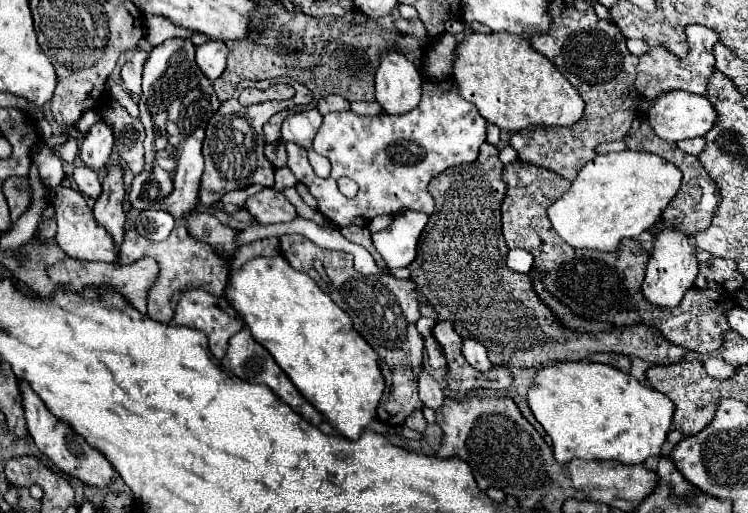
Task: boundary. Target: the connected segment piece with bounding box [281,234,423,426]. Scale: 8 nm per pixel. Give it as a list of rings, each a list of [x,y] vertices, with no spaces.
[[[299,234],[281,236],[281,252],[295,270],[307,272],[317,282],[321,282],[321,278],[313,270],[313,262],[321,260],[333,286],[327,290],[327,294],[341,310],[351,316],[355,330],[369,342],[381,364],[391,372],[391,388],[387,388],[383,400],[377,406],[377,418],[389,426],[401,426],[413,410],[423,406],[417,396],[417,368],[421,368],[423,362],[423,336],[419,336],[415,330],[415,322],[421,318],[415,296],[415,282],[399,280],[387,274],[363,276],[353,268],[351,254],[323,250]]]

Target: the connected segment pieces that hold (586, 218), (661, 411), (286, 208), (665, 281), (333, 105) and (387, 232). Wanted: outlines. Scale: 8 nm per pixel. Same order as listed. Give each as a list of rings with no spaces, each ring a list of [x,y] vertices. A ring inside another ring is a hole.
[[[641,150],[607,152],[583,166],[571,188],[549,206],[547,214],[555,232],[567,244],[613,252],[623,238],[639,236],[661,218],[679,184],[681,170],[657,154]]]
[[[557,362],[537,372],[527,394],[529,406],[537,422],[553,440],[553,456],[557,462],[573,458],[585,460],[617,460],[621,464],[643,464],[651,456],[661,456],[661,446],[673,424],[675,404],[661,392],[643,386],[635,376],[619,372],[607,364],[593,362]]]
[[[263,188],[261,192],[249,196],[245,200],[245,206],[261,224],[291,222],[297,216],[295,206],[287,200],[283,192],[275,188]]]
[[[667,224],[665,228],[659,228],[653,238],[653,250],[647,262],[645,280],[643,280],[643,294],[651,304],[671,308],[677,306],[683,298],[683,294],[695,286],[695,278],[699,272],[699,260],[697,260],[697,248],[693,246],[691,238],[681,232],[675,224]]]
[[[323,96],[317,104],[317,110],[325,116],[327,112],[337,112],[337,110],[349,110],[349,102],[341,96]]]
[[[405,212],[393,218],[391,226],[373,234],[373,244],[389,270],[407,268],[417,256],[417,242],[427,224],[425,214]]]

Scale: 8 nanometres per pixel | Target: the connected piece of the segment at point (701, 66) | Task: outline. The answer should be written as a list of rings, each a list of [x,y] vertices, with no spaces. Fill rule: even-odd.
[[[691,24],[685,28],[687,34],[687,42],[689,42],[689,54],[687,58],[675,58],[673,52],[665,50],[665,46],[653,46],[647,54],[643,54],[639,58],[637,64],[637,92],[641,96],[657,96],[657,92],[665,92],[665,90],[687,90],[687,92],[697,92],[697,94],[705,94],[705,86],[709,76],[715,70],[715,58],[713,58],[713,44],[719,40],[719,34],[707,26],[699,26],[699,24]]]

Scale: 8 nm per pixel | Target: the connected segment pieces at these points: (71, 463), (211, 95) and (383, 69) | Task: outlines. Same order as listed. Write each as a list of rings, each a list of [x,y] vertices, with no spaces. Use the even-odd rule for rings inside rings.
[[[19,382],[19,392],[23,396],[23,410],[25,410],[25,420],[27,420],[27,430],[33,436],[37,448],[67,476],[79,478],[85,484],[91,486],[99,486],[99,488],[107,488],[115,470],[109,466],[107,458],[89,442],[85,442],[83,436],[79,436],[69,422],[57,418],[55,414],[51,414],[45,406],[45,402],[41,402],[41,398],[37,398],[37,394],[31,390],[31,386],[27,386],[27,382]]]
[[[169,38],[149,52],[143,66],[143,92],[139,96],[141,122],[145,126],[145,168],[135,176],[129,192],[131,208],[135,210],[165,210],[181,222],[183,214],[197,206],[199,178],[203,174],[201,144],[205,138],[207,120],[217,112],[219,100],[209,78],[195,64],[195,44],[191,38]],[[155,140],[177,140],[177,168],[173,170],[173,190],[165,194],[155,180]]]
[[[385,50],[381,54],[379,68],[375,72],[375,100],[389,114],[405,114],[413,110],[421,98],[423,76],[417,66],[397,50]]]

